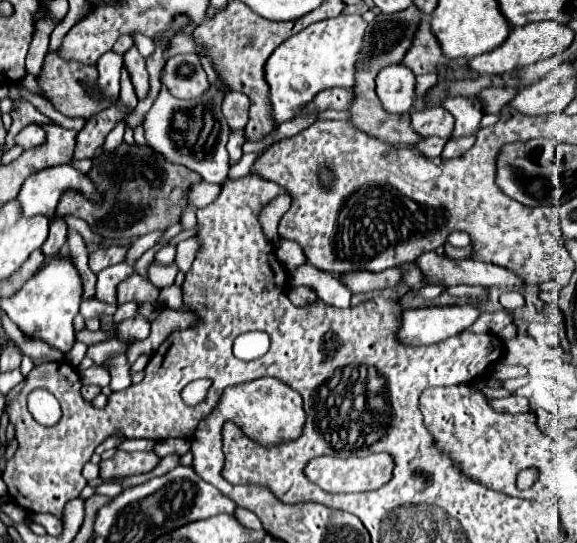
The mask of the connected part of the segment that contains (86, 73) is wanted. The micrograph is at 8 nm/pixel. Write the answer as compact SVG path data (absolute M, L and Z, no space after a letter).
M49 53L45 57L45 65L43 65L43 73L39 75L39 85L45 91L45 95L49 97L49 101L53 103L55 109L59 109L63 115L67 117L91 117L95 113L99 113L101 109L107 109L107 105L111 105L113 101L97 101L93 95L89 95L85 91L85 83L95 85L95 77L97 77L97 69L91 65L81 65L75 61L65 61L61 59L57 53Z

